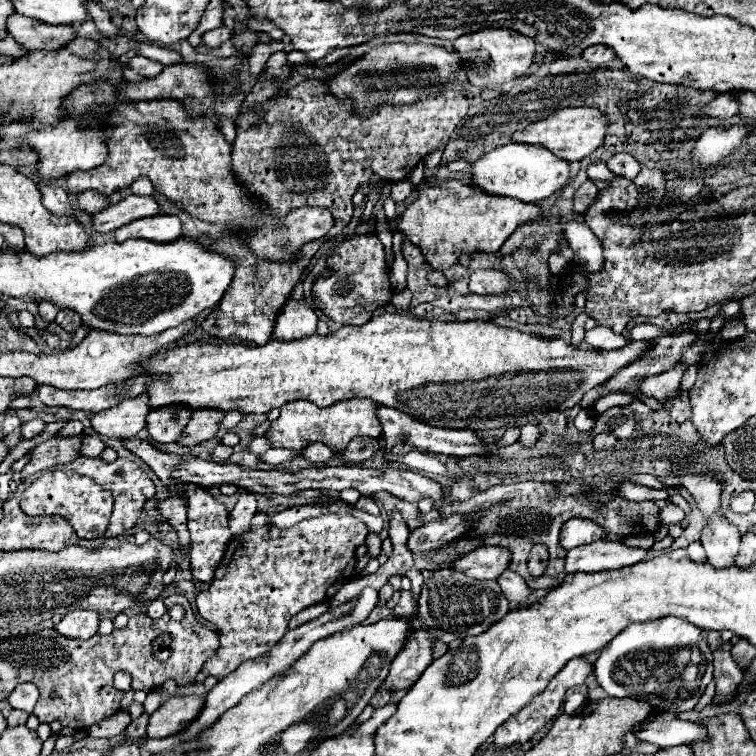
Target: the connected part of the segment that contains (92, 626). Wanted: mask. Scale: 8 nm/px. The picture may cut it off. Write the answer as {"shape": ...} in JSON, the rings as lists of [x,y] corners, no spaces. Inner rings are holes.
{"shape":[[[73,610],[63,616],[63,620],[55,626],[55,630],[67,638],[79,638],[87,640],[97,634],[101,616],[97,612],[89,610]]]}

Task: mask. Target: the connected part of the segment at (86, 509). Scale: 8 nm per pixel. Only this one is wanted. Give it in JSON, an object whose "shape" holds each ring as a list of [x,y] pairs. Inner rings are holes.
{"shape":[[[43,472],[37,476],[21,494],[21,510],[29,516],[43,516],[43,514],[59,514],[63,516],[79,538],[99,538],[103,536],[107,528],[107,516],[111,514],[113,496],[107,488],[101,488],[97,482],[93,482],[87,476],[81,476],[77,472]]]}

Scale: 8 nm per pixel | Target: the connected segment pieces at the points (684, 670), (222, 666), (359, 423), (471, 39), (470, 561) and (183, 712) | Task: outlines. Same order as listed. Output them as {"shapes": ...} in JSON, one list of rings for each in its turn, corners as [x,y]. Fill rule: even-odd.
{"shapes":[[[[667,616],[653,624],[631,624],[625,632],[619,632],[601,650],[595,674],[609,696],[649,700],[655,710],[681,714],[695,708],[713,680],[713,654],[701,628]]],[[[323,514],[291,528],[265,526],[233,536],[211,586],[197,594],[199,616],[217,626],[221,642],[202,672],[221,680],[239,664],[269,652],[285,636],[291,616],[327,600],[353,578],[355,550],[367,532],[365,522],[351,514]]],[[[295,400],[281,408],[279,420],[273,422],[265,434],[271,446],[287,448],[299,454],[302,454],[309,444],[315,444],[315,442],[323,442],[335,454],[339,454],[347,448],[347,444],[353,438],[359,438],[359,436],[369,436],[369,438],[381,436],[381,424],[377,420],[377,404],[373,400],[345,400],[329,408],[319,408],[313,402]]],[[[485,28],[481,32],[471,32],[455,38],[451,46],[461,56],[467,80],[479,88],[515,80],[525,74],[535,60],[535,42],[529,40],[529,36],[521,36],[521,32],[513,32],[511,28]]],[[[481,546],[453,562],[455,570],[477,580],[497,580],[511,564],[511,552],[501,546]]],[[[171,696],[163,706],[159,706],[151,714],[151,722],[147,726],[147,736],[149,738],[165,738],[171,736],[173,732],[179,732],[201,712],[205,704],[203,696]]]]}

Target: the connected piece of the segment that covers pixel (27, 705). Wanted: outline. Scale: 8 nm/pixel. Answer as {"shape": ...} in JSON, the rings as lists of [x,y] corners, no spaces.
{"shape":[[[19,684],[11,694],[9,694],[9,704],[17,710],[33,712],[33,706],[39,698],[39,692],[33,692],[33,684]]]}

